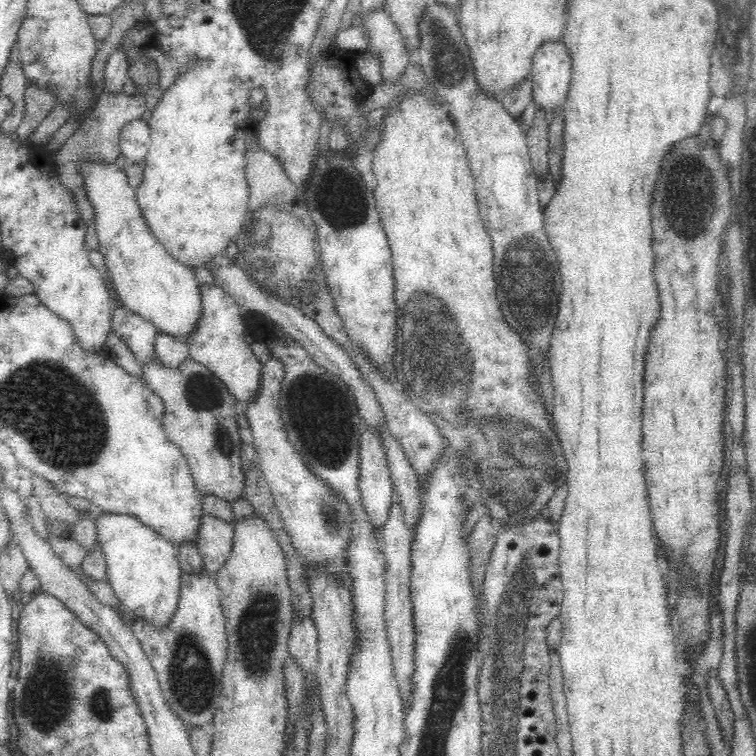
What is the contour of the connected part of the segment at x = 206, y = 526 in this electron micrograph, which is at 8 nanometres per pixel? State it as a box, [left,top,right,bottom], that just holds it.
[196,514,234,576]

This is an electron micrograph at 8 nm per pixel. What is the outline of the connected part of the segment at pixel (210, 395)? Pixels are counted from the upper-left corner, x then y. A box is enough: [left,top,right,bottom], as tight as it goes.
[142,359,245,501]

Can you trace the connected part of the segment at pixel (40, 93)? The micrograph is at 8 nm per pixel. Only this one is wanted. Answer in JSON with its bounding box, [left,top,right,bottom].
[15,86,55,142]

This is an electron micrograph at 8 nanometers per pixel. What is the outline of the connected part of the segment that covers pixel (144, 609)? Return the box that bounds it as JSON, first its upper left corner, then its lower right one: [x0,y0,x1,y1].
[96,513,184,634]

